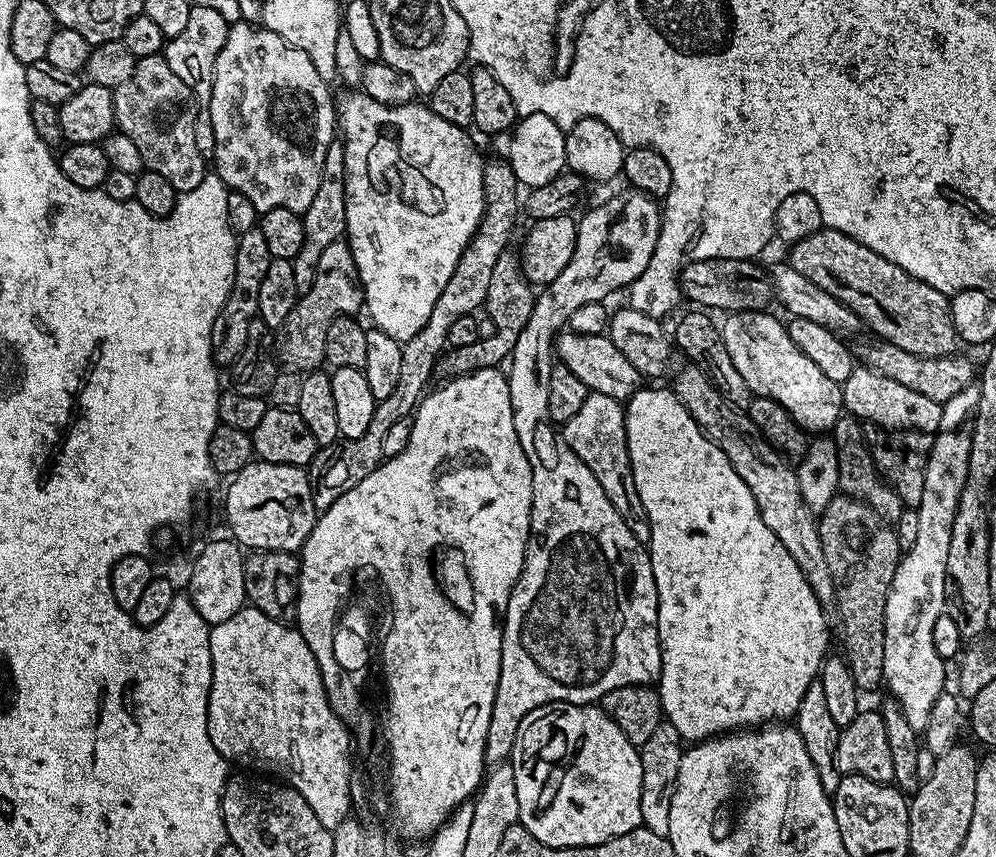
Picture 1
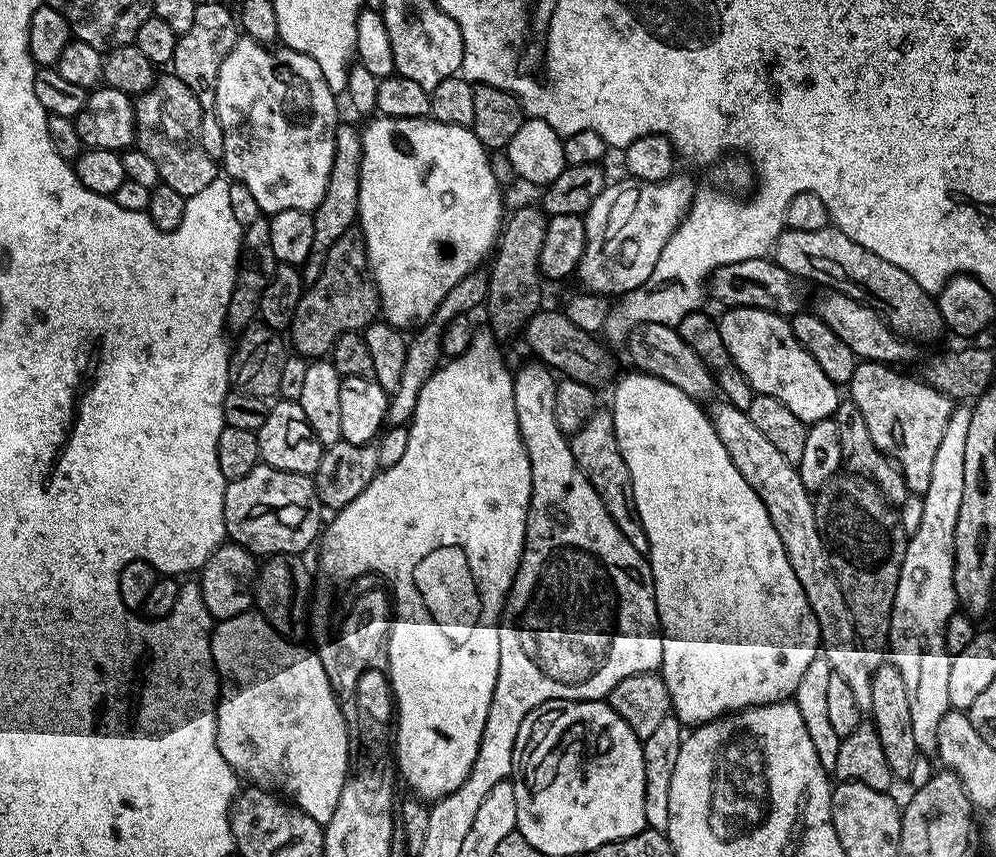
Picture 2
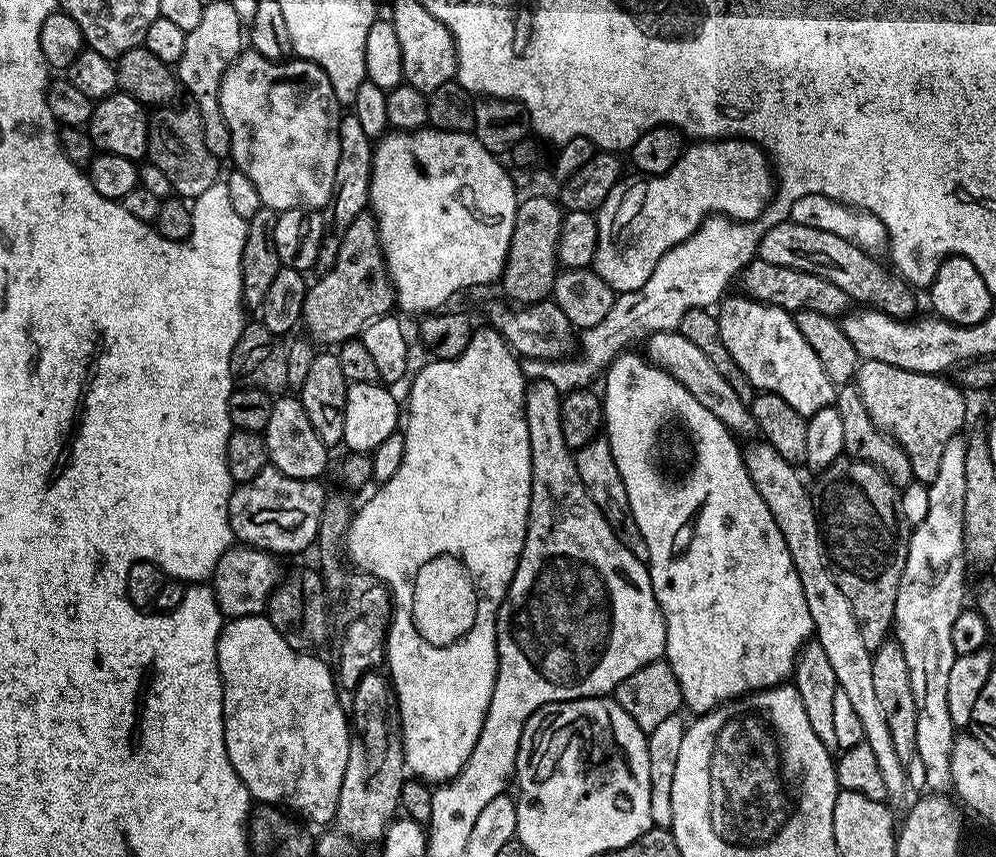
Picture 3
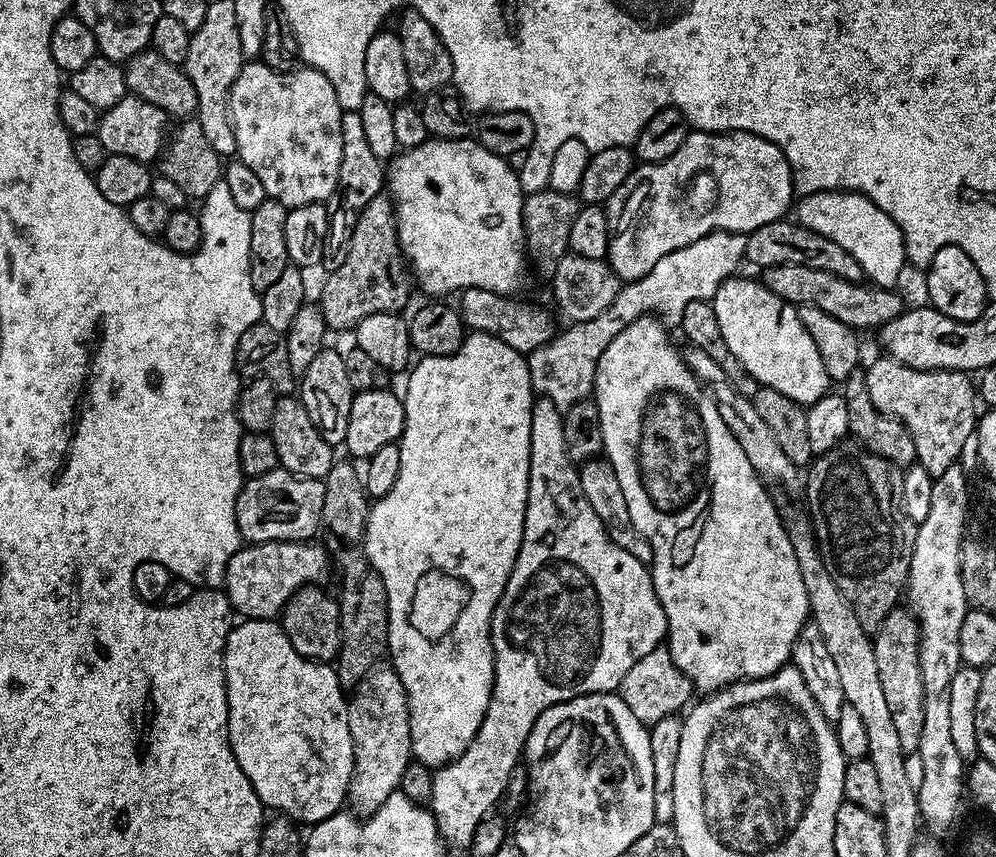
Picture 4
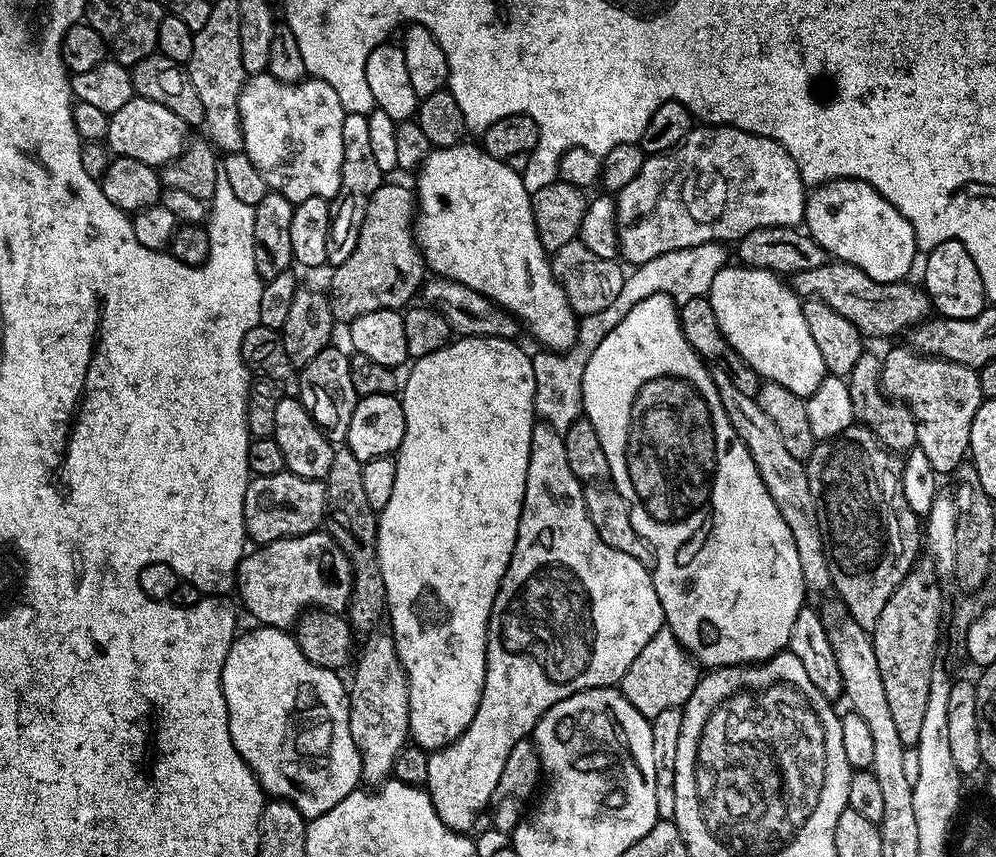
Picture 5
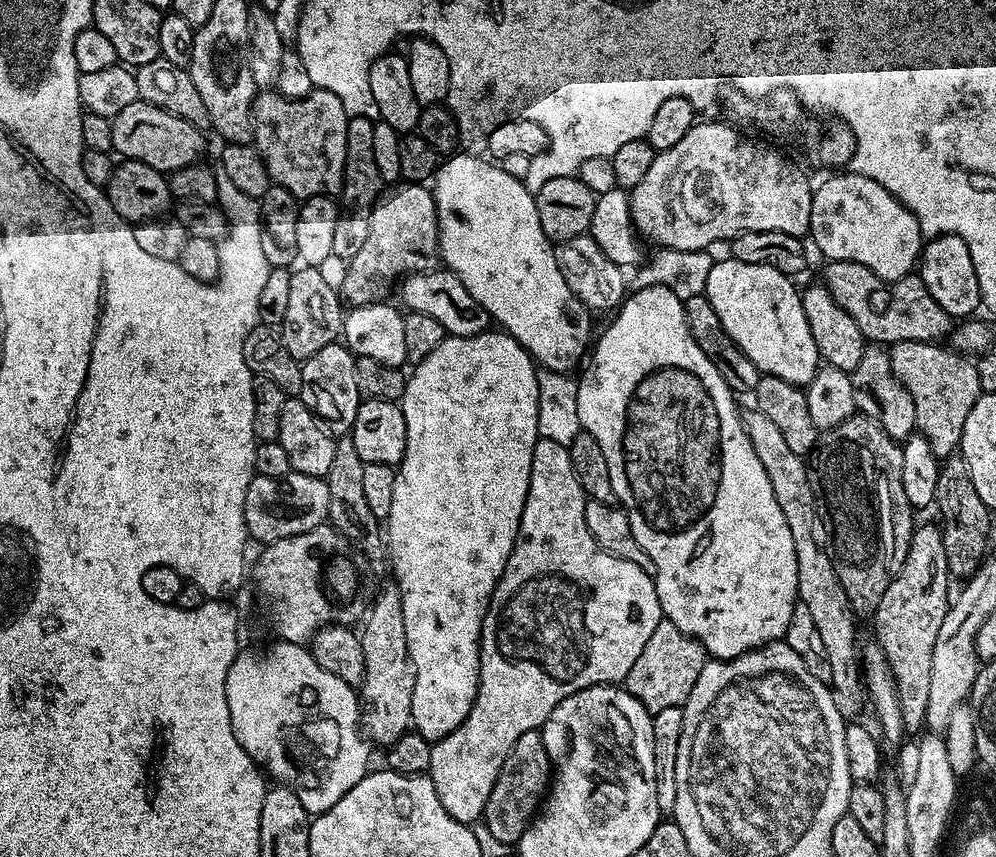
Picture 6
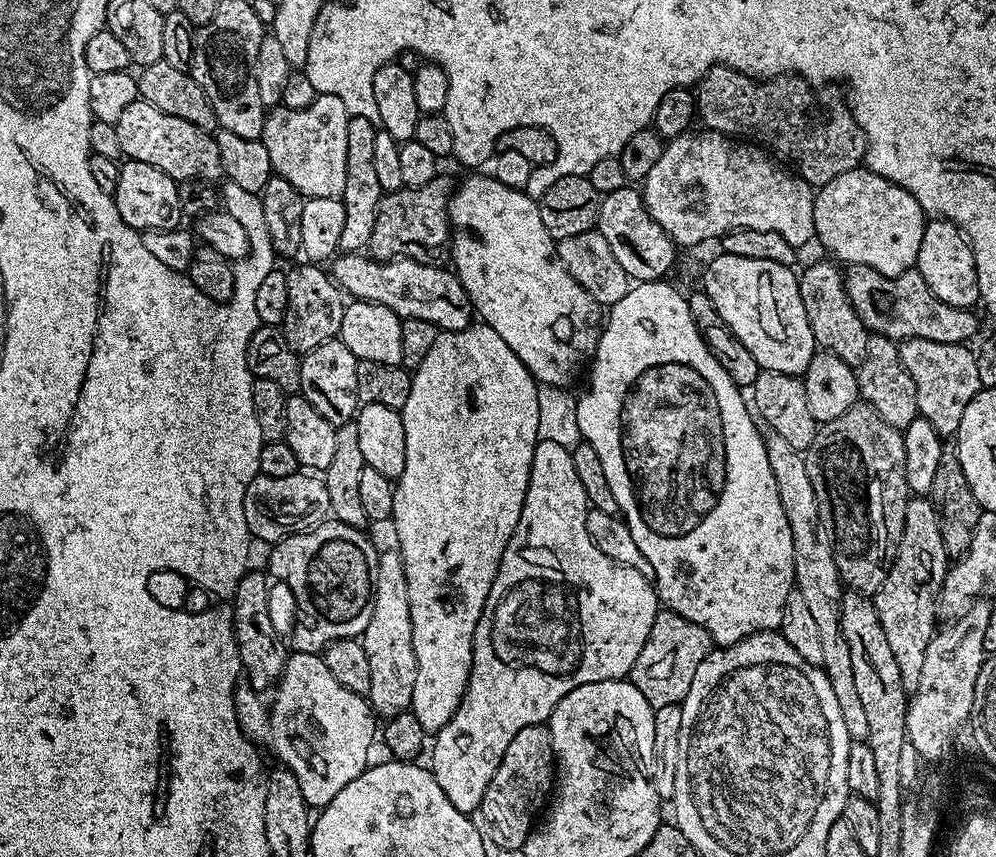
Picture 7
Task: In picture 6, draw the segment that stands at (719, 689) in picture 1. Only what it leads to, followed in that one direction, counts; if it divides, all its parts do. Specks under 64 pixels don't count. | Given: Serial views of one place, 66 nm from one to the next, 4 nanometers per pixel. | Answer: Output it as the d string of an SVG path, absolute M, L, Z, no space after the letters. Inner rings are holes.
M661 284L636 288L633 293L633 296L631 293L619 305L615 313L617 316L613 318L612 325L601 334L600 341L598 336L587 361L588 369L585 370L584 377L579 377L576 393L580 427L598 438L602 454L606 454L606 466L610 466L613 497L627 512L638 546L642 546L642 550L646 550L646 554L654 562L656 593L663 619L674 622L674 626L678 626L682 634L695 638L709 657L732 660L735 656L752 652L765 644L783 641L790 626L790 614L794 614L794 606L798 603L798 558L794 554L794 538L790 534L790 526L786 526L782 509L778 507L778 498L774 498L770 478L766 478L766 470L758 459L758 454L754 454L754 446L744 429L741 409L736 409L737 397L726 386L722 374L718 374L718 366L714 366L714 362L710 362L710 358L702 354L702 346L698 346L698 342L694 342L694 334L690 334L684 300L674 294L674 290Z

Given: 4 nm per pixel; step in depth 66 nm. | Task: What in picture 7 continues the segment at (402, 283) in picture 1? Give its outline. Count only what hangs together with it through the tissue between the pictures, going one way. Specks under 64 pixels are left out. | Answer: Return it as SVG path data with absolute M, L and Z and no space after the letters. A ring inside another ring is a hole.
M468 174L461 184L459 181L452 193L452 201L448 203L448 221L452 223L453 230L450 241L450 260L451 263L456 263L454 265L456 276L462 282L462 286L470 298L473 313L483 323L490 325L505 340L506 346L510 346L510 350L514 350L514 354L518 354L518 358L522 358L524 365L532 371L533 378L540 384L552 384L556 388L564 388L579 374L580 367L583 364L585 367L586 362L591 361L596 354L596 347L602 331L602 305L594 298L590 298L590 294L586 294L586 290L582 290L582 286L578 286L578 282L574 282L574 278L560 261L560 255L556 253L557 241L552 239L546 226L542 226L539 203L529 197L524 190L511 189L510 186L503 185L492 174L476 175L480 174Z

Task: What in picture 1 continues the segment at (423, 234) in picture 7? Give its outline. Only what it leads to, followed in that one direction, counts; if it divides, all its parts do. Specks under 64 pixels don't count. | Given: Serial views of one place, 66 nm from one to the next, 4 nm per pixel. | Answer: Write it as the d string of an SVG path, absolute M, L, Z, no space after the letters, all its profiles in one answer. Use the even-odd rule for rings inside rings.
M341 238L330 242L330 246L326 246L326 250L318 258L318 266L314 274L314 286L310 286L310 290L300 293L294 310L290 310L286 322L278 330L279 359L289 369L301 374L307 374L319 369L325 363L326 330L330 330L330 322L336 316L356 316L363 308L364 289L360 286L360 275L354 266L354 254L350 250L347 239Z

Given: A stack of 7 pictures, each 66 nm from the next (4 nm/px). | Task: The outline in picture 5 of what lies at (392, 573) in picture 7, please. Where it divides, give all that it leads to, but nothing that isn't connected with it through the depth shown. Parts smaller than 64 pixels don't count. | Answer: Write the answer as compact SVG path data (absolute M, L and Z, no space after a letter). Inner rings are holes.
M387 631L369 635L364 653L355 661L356 673L348 688L350 734L360 751L360 775L363 783L379 786L393 775L399 752L409 743L410 694L408 675L396 653L395 638Z

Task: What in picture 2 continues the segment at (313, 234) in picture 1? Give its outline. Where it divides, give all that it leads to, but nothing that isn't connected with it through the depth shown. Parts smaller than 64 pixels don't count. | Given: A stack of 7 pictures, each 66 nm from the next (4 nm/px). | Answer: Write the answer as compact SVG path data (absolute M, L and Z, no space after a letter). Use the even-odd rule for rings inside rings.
M344 122L337 123L336 137L334 138L334 166L330 166L330 182L326 186L326 196L322 198L322 202L316 207L316 211L312 213L314 218L314 246L310 250L310 256L306 258L306 262L302 266L305 285L312 284L318 278L318 274L324 268L324 259L330 250L330 246L334 246L334 242L338 242L338 238L342 238L342 234L346 234L357 223L360 151L362 150L360 133L359 127L355 128L354 125L344 124Z

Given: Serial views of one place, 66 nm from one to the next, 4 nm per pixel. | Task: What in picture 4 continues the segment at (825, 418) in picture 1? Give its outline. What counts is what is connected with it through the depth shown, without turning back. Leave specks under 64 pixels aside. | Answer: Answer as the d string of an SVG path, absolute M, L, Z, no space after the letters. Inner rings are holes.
M733 274L723 280L710 301L718 318L718 326L722 326L722 338L726 338L726 346L730 346L730 354L734 354L734 358L746 366L757 385L778 390L778 394L786 394L786 398L794 398L794 402L805 406L818 402L818 398L828 395L830 381L810 334L806 334L806 326L802 326L799 311L778 298L778 294L774 294L759 279L747 280L740 275Z

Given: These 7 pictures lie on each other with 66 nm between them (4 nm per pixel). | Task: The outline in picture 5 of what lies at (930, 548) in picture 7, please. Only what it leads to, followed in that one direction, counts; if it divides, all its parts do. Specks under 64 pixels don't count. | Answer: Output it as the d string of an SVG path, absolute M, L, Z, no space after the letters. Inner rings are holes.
M928 564L912 565L898 590L890 594L890 602L886 602L882 614L878 614L878 622L870 629L874 658L878 658L878 674L882 674L882 686L886 690L886 703L890 705L898 738L902 738L905 748L915 748L922 731L926 702L930 702L932 654L940 638L940 582L936 578L937 569Z

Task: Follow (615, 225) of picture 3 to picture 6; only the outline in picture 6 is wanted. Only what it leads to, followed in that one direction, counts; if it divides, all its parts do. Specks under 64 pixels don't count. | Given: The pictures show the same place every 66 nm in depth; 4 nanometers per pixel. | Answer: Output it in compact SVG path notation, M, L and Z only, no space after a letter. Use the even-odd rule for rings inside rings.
M716 120L697 122L690 131L670 150L657 152L650 170L638 182L638 186L631 189L628 201L630 202L630 214L632 215L632 225L636 228L637 233L645 241L653 240L654 243L660 244L661 249L673 248L679 252L702 252L711 249L711 244L716 244L719 240L731 242L738 234L743 232L781 232L801 238L808 236L808 227L810 226L810 202L812 201L813 185L808 185L808 180L804 177L804 172L800 168L795 168L782 153L776 148L767 148L764 144L759 144L756 140L751 140L748 136L743 136L739 127L731 123L719 124Z

